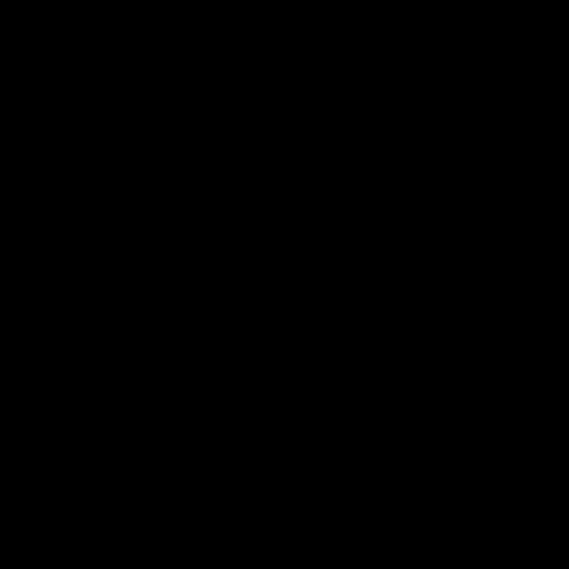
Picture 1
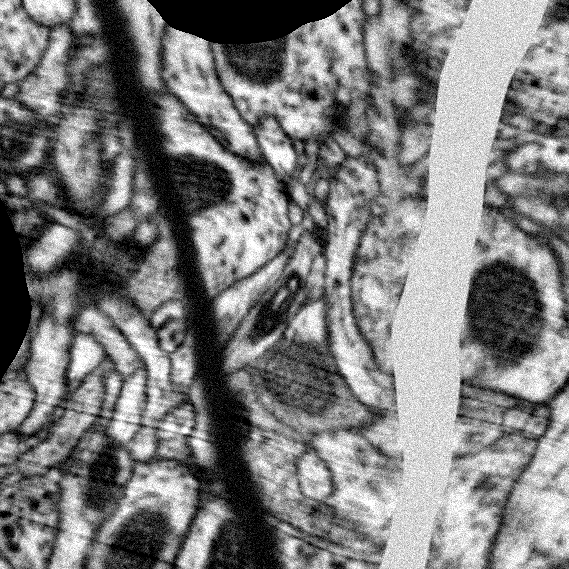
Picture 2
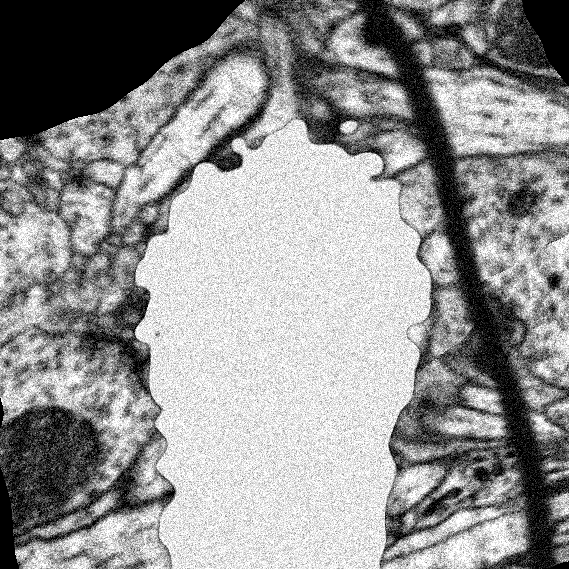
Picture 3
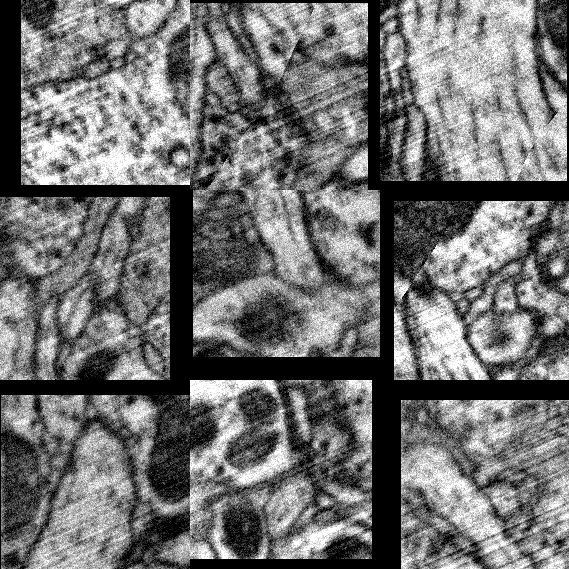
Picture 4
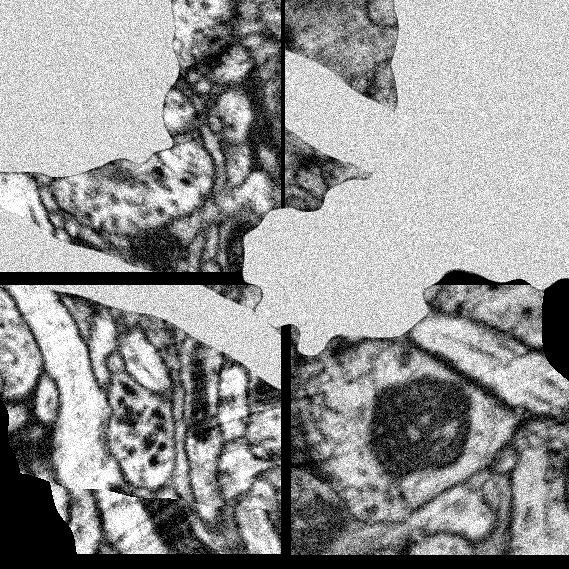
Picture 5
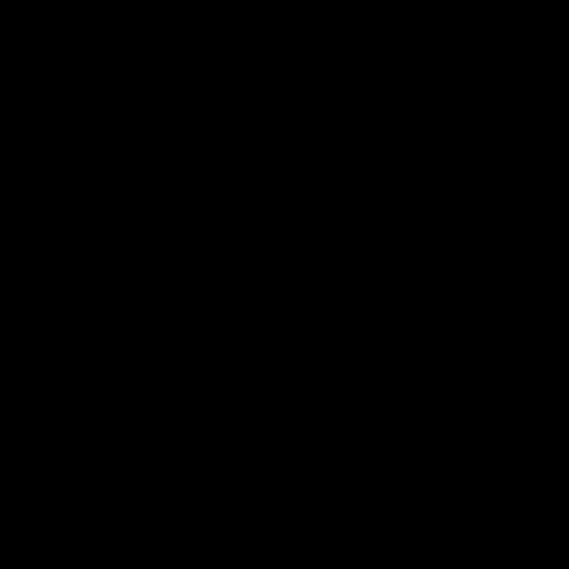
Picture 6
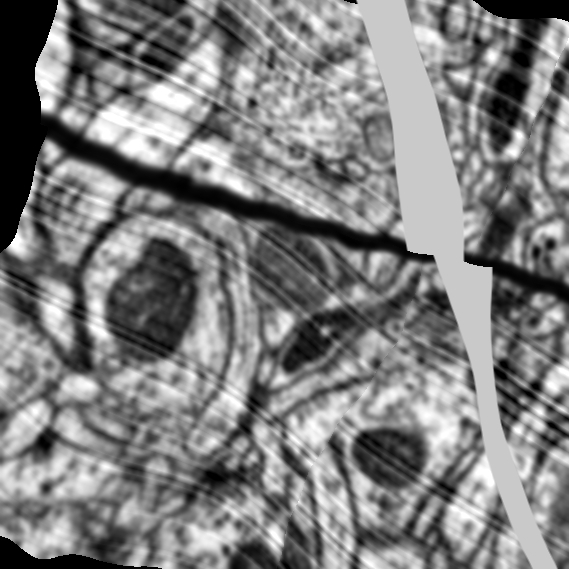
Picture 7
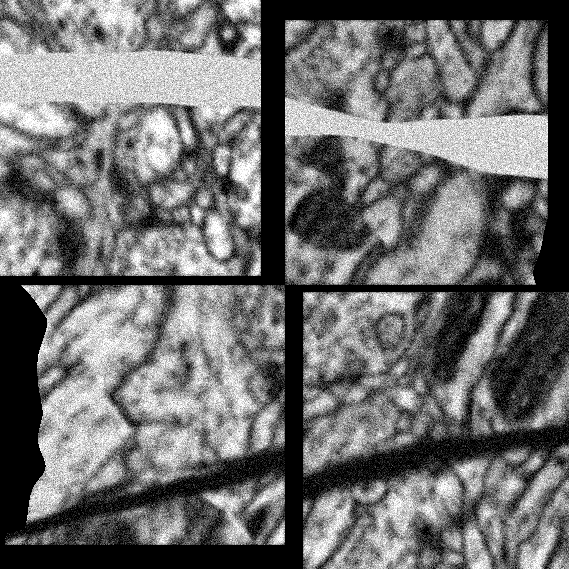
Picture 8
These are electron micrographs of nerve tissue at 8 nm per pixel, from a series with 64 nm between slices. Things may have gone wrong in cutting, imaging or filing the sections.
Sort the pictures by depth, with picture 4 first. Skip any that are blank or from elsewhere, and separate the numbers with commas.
4, 3, 5, 7, 2, 8

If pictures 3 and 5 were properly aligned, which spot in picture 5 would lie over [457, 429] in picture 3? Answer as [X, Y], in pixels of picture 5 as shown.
[193, 379]

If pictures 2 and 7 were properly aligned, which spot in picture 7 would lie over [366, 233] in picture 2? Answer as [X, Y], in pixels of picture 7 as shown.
[207, 394]

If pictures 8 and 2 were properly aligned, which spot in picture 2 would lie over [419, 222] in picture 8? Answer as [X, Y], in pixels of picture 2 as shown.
[121, 164]

